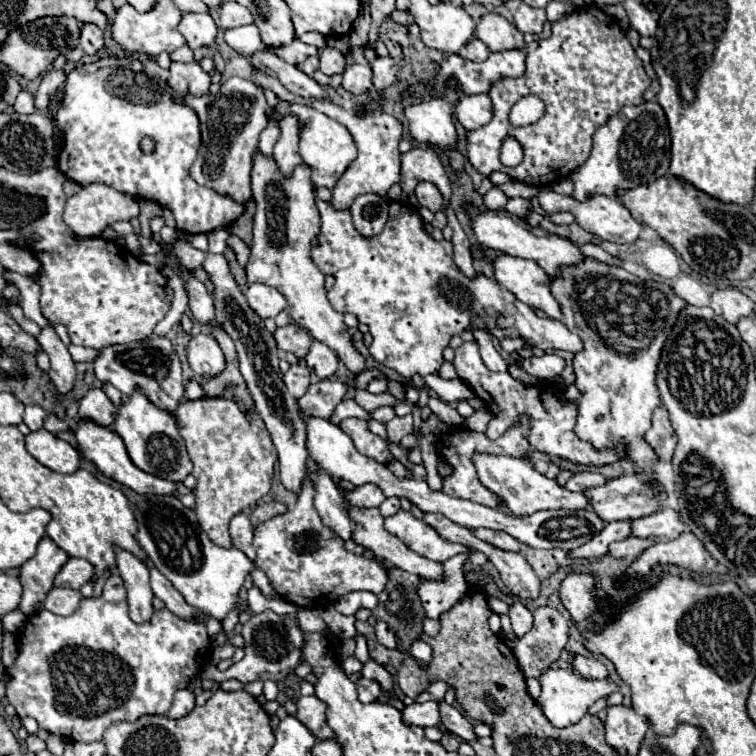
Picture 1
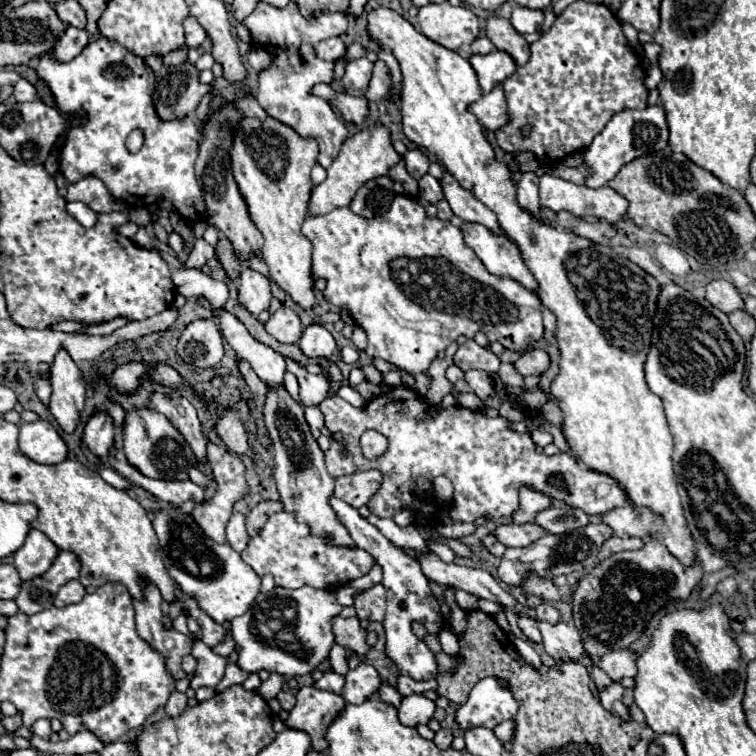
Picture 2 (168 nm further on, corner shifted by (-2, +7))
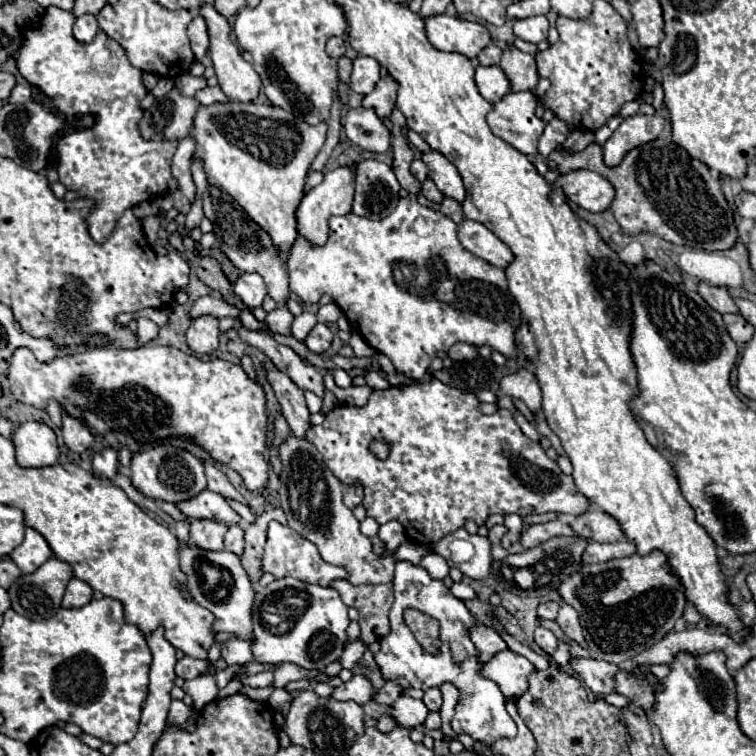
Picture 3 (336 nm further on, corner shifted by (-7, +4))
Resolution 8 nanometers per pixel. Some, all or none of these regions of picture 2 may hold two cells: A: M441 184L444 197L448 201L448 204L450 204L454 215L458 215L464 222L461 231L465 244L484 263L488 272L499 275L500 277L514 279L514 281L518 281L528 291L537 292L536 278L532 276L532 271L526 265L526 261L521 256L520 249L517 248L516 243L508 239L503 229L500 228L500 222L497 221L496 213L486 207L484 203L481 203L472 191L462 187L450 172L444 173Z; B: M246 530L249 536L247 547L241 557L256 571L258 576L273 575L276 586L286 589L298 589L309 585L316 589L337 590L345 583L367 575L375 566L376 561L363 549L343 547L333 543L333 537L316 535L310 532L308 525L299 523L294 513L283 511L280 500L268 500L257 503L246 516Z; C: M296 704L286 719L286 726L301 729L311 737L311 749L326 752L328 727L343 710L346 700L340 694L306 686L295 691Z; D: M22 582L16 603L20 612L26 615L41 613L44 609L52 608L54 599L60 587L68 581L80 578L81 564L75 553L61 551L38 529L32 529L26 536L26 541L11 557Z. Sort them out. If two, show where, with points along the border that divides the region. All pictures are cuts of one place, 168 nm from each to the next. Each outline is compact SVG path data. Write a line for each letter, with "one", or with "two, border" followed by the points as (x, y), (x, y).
A: two, border (464, 222), (478, 222), (491, 232), (504, 236)
B: two, border (282, 511), (275, 512), (263, 524), (262, 528), (251, 536)
C: one
D: two, border (60, 550), (42, 574), (23, 582)

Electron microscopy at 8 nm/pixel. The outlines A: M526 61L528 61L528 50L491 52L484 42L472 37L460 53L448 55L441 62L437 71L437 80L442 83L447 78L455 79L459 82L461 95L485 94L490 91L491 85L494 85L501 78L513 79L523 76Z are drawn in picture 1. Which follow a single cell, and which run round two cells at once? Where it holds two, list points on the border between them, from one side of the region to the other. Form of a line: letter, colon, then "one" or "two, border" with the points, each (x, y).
A: two, border (491, 53), (481, 61), (474, 61), (459, 54)

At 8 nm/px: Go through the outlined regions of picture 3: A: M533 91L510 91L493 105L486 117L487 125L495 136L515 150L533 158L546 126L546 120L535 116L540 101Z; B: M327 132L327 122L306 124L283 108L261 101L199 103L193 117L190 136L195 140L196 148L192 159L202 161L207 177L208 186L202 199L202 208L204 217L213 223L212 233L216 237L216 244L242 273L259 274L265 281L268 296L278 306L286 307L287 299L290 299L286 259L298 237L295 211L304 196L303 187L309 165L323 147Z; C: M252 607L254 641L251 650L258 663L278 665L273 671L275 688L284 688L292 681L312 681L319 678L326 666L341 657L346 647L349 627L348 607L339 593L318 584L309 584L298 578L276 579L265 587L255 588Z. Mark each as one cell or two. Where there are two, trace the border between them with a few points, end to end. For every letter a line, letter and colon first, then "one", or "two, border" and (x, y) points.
A: one
B: two, border (208, 184), (219, 187), (228, 193), (286, 256)
C: two, border (278, 665), (283, 662), (292, 662), (302, 667), (316, 668), (321, 673)

